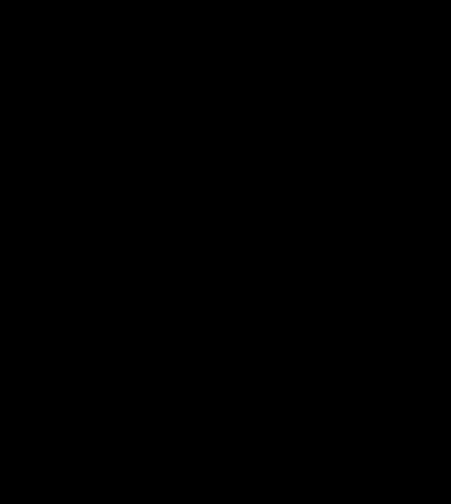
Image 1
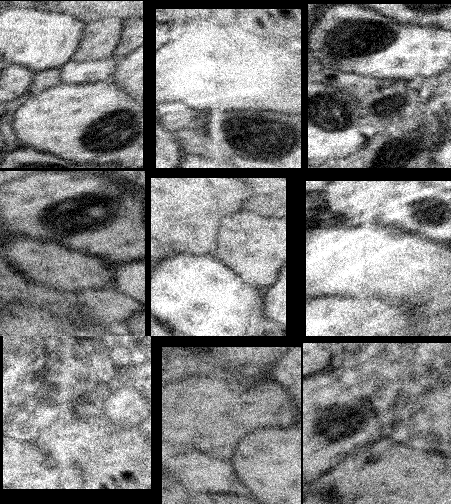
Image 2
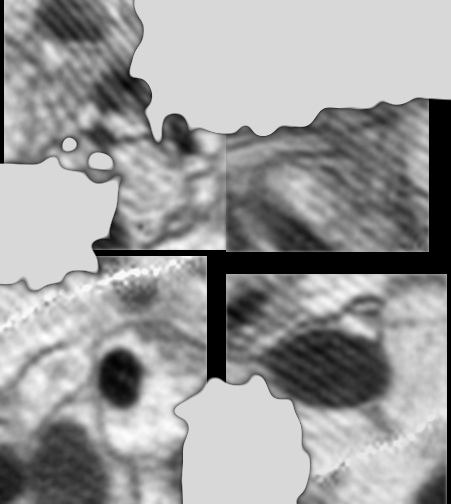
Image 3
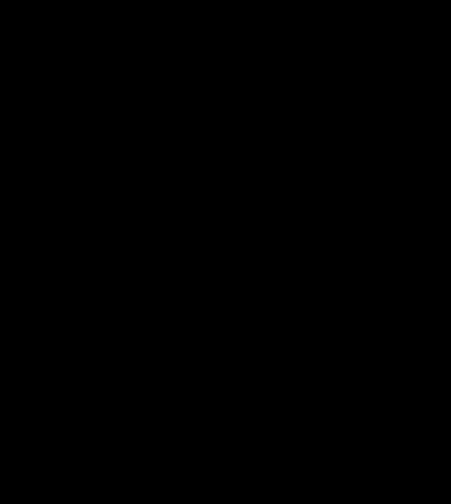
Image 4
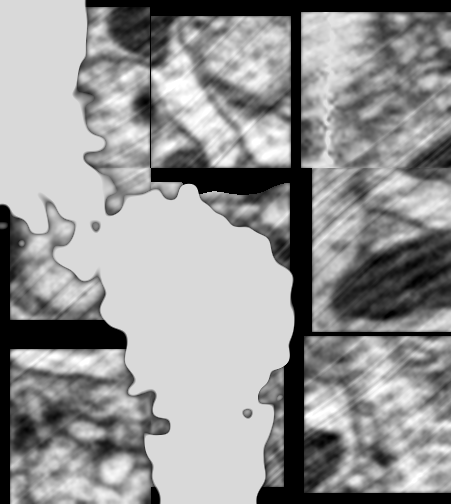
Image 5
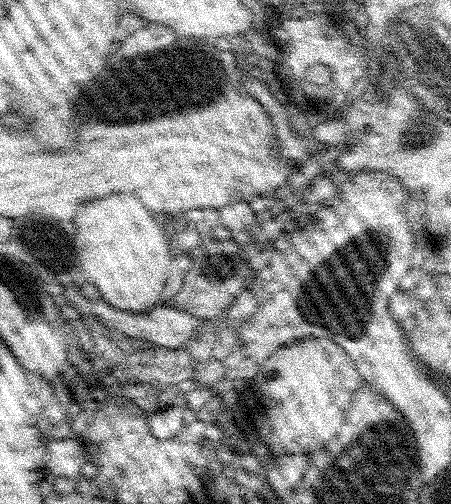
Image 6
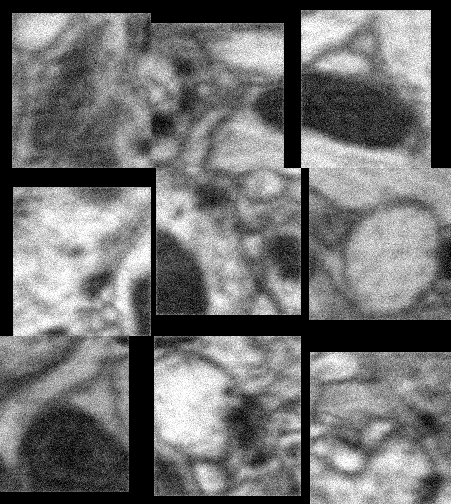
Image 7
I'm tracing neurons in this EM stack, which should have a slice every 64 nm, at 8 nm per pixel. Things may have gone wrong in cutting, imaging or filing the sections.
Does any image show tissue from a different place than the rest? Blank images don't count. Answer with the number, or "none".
2

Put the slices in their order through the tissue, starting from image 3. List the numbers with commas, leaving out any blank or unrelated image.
3, 5, 6, 7

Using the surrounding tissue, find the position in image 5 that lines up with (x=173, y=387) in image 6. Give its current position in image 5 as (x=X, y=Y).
(x=122, y=429)

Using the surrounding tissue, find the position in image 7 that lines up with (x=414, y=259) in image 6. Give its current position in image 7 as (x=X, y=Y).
(x=108, y=298)

